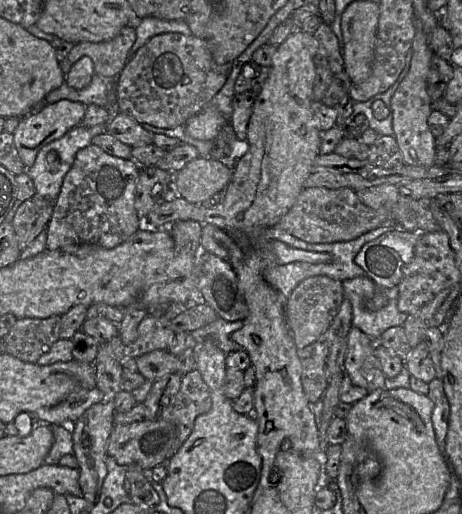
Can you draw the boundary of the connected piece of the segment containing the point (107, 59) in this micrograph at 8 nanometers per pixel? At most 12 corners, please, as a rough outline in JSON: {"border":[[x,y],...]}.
{"border":[[137,21],[108,41],[75,44],[72,66],[91,58],[97,75],[117,79],[136,40]]}

